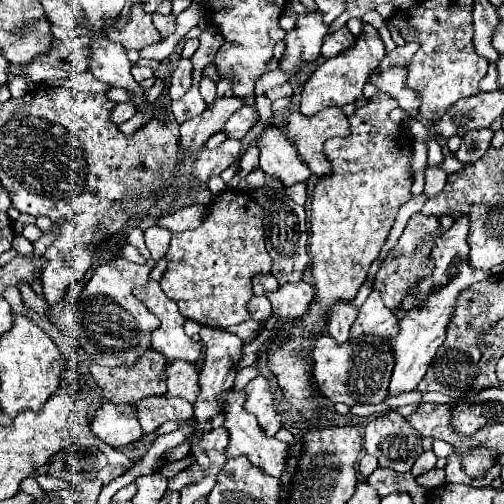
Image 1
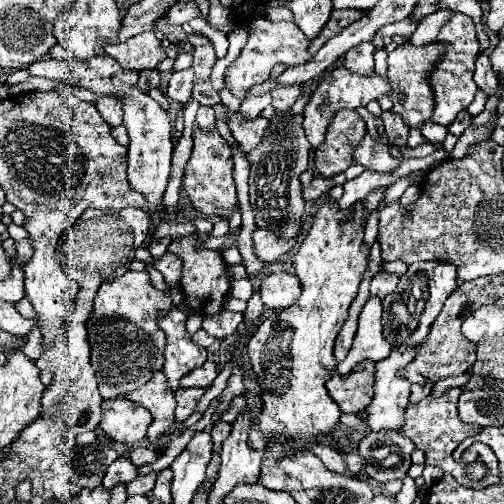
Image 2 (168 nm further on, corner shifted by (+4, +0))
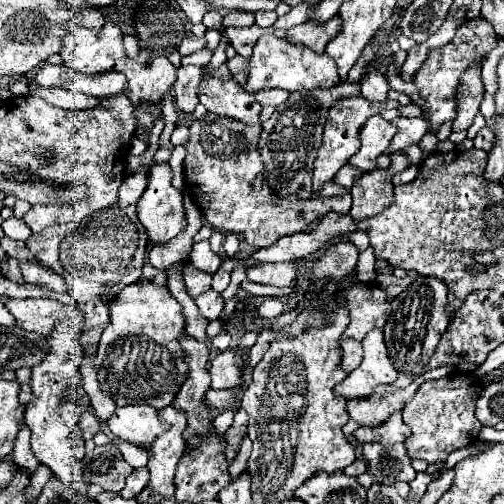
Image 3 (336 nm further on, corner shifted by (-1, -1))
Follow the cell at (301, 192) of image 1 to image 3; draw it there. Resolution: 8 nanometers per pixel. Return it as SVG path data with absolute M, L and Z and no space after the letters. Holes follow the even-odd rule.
M345 165L345 167L339 169L339 173L333 177L333 181L335 181L337 185L341 185L341 187L351 189L353 183L355 183L361 175L363 175L361 169L355 169L355 167L351 167L351 165Z

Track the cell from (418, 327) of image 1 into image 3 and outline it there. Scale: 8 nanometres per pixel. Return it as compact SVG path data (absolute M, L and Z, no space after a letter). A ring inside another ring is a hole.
M395 411L385 423L379 423L377 427L359 427L353 433L353 437L359 443L377 441L381 445L393 445L393 443L405 441L411 435L411 431L409 431L409 425L403 421L401 415L403 415L401 411Z

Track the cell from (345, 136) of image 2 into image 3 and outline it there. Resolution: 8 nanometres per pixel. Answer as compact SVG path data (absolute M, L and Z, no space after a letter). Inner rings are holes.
M373 115L367 119L367 123L361 127L359 131L359 139L361 139L361 147L357 151L357 155L353 155L353 159L349 159L349 165L361 169L361 171L371 171L377 169L375 159L389 151L389 143L391 137L395 135L395 129L391 127L389 121L385 121L381 115Z

